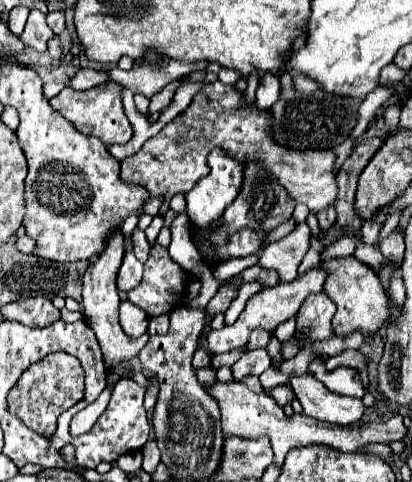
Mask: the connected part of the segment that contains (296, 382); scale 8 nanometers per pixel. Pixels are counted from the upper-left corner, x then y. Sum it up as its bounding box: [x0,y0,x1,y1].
[290,373,364,425]

